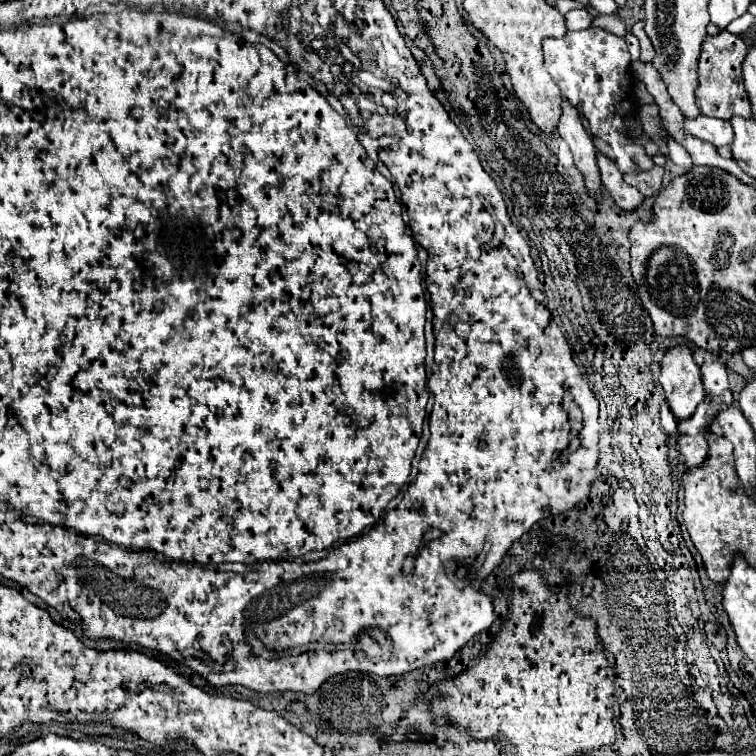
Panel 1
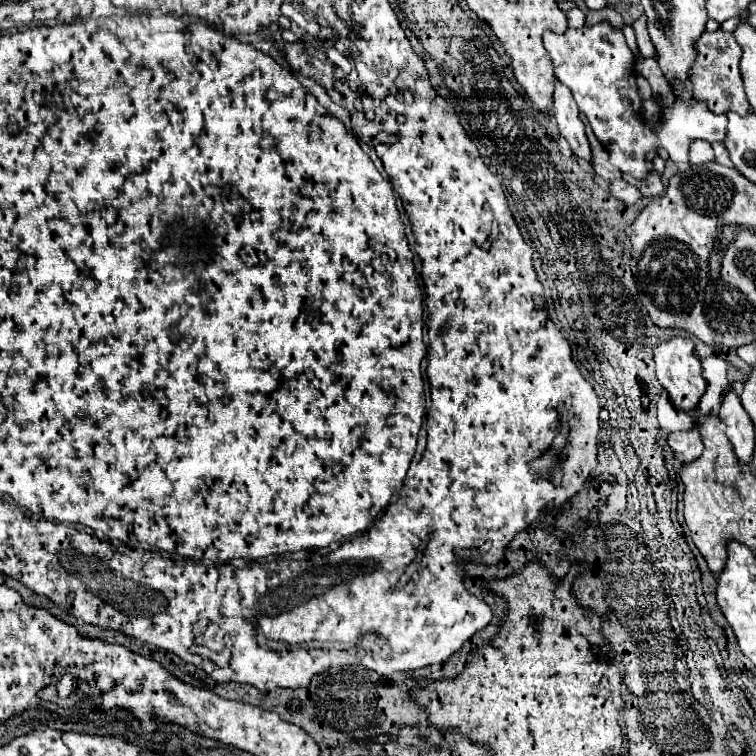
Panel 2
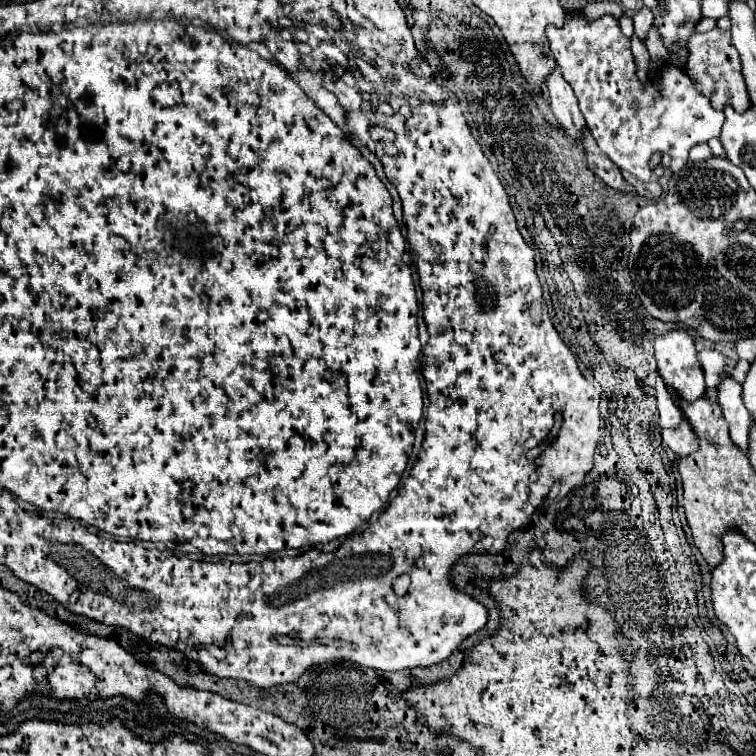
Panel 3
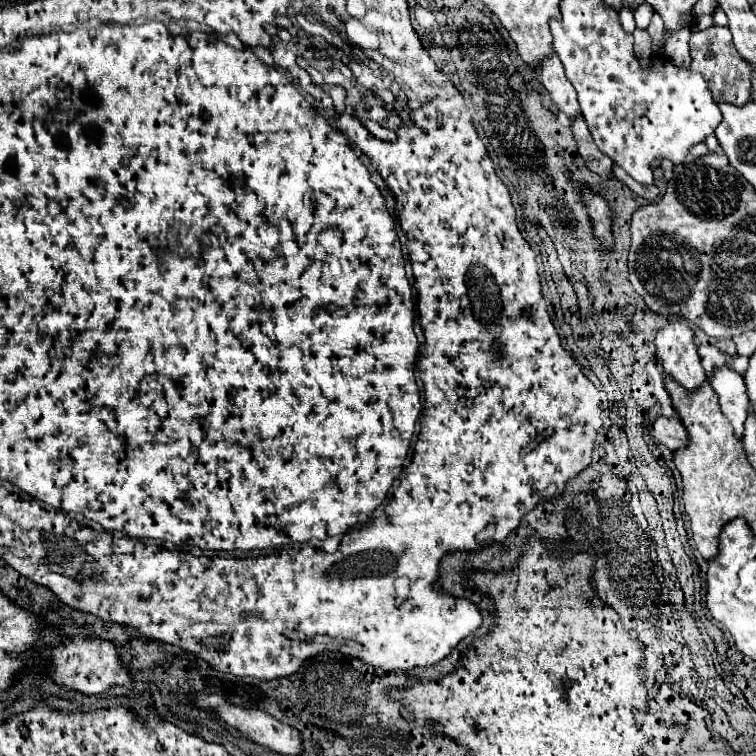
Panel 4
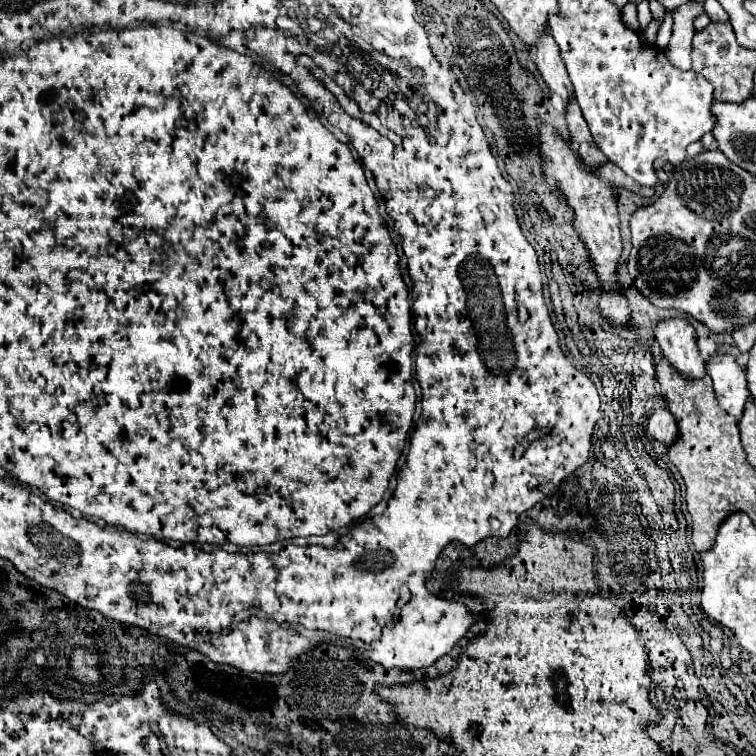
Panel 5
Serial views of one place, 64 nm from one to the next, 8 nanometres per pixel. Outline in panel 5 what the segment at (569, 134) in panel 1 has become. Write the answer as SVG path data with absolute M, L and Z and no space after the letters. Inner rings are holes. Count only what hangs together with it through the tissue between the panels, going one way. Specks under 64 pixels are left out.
M546 28L542 36L538 36L534 46L534 62L548 84L548 88L562 96L564 102L568 102L568 96L572 94L572 84L566 72L566 66L560 58L560 48L556 46L556 40L552 38L550 30Z

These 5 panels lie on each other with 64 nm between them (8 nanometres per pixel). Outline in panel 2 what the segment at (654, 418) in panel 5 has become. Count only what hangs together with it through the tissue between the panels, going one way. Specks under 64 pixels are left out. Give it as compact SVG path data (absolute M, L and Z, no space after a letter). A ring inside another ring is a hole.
M696 428L682 430L682 432L672 432L672 434L668 434L666 442L682 462L696 460L704 450L700 434L698 434Z

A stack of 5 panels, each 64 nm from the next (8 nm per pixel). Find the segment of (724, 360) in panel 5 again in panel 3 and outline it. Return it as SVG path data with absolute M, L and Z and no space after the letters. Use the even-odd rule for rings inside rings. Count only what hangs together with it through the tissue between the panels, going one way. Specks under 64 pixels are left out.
M722 376L718 384L718 404L722 408L724 418L730 422L730 438L746 450L748 446L748 428L750 428L750 414L742 400L742 384L732 376Z

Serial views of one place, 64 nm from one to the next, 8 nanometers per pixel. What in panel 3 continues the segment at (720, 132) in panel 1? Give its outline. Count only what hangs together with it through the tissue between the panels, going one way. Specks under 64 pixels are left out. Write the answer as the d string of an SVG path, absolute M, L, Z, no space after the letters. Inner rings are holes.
M566 10L566 22L562 28L548 26L546 36L550 40L550 50L556 58L556 64L562 68L564 78L574 88L576 98L580 102L580 110L586 118L586 126L592 132L600 150L620 168L628 170L642 182L652 180L650 172L650 158L654 152L670 154L672 160L688 160L688 152L694 144L708 142L720 134L724 124L724 112L712 108L708 96L696 90L696 82L688 78L682 68L676 66L662 66L656 78L648 78L640 82L636 76L636 62L630 52L630 38L626 38L620 30L620 24L614 16L606 14L598 20L588 22L582 10Z

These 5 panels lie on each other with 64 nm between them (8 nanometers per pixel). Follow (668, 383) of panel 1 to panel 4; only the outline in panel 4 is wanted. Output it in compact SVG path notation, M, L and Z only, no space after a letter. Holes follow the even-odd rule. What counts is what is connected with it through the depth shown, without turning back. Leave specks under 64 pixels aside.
M674 320L656 334L656 354L662 358L664 372L686 390L694 390L706 380L696 352L694 332L686 320Z

